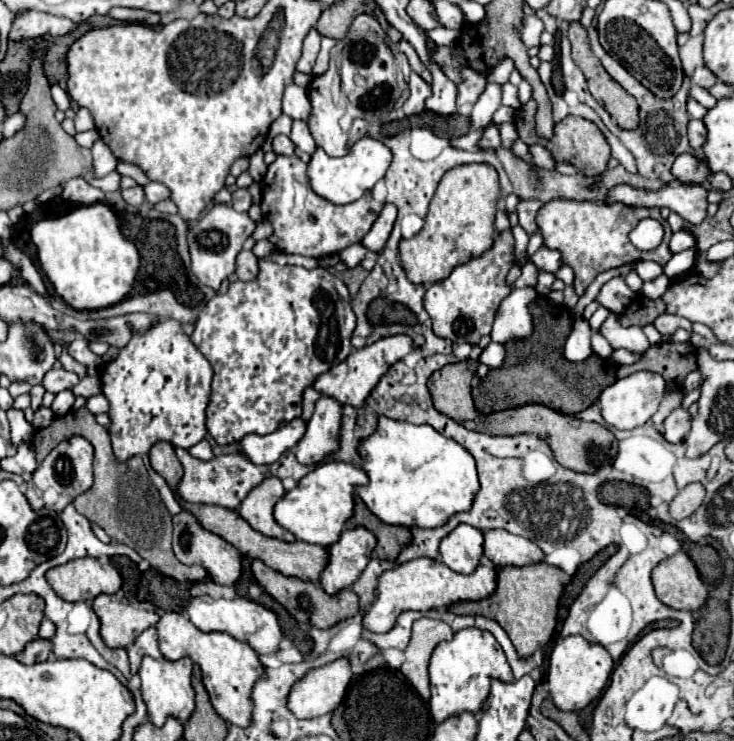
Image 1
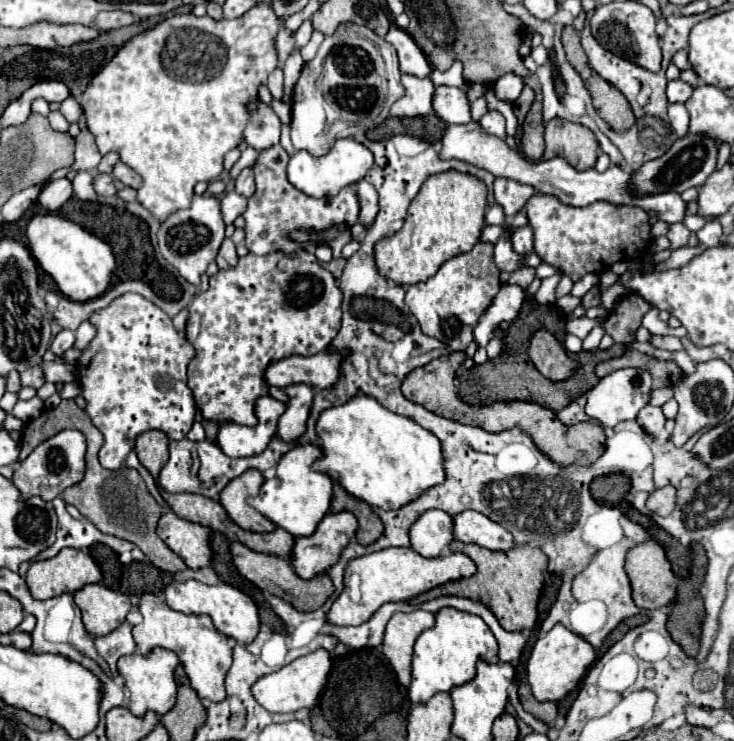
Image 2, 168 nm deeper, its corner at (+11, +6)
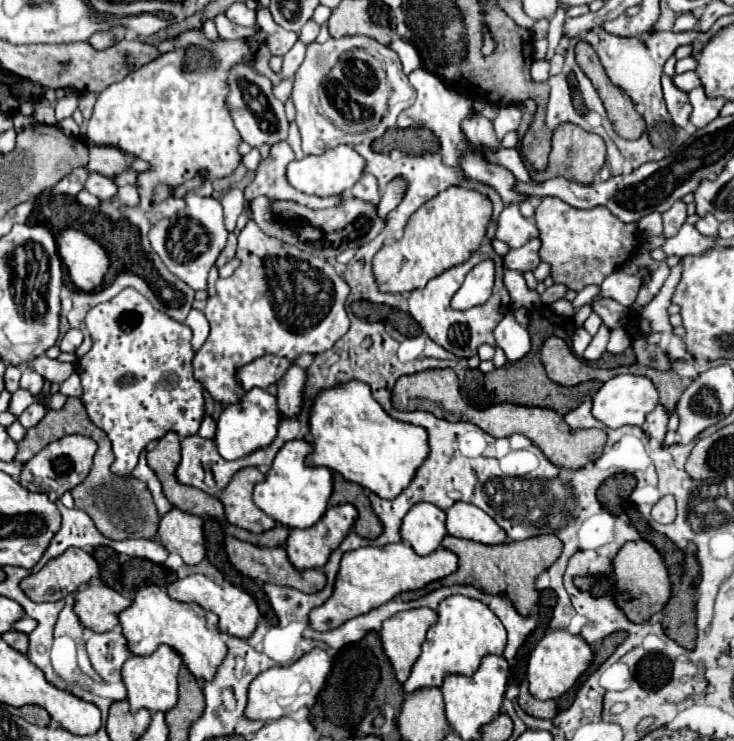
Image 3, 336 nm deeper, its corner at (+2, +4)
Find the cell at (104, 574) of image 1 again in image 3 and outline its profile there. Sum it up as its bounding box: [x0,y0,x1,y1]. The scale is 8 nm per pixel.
[21,547,97,603]

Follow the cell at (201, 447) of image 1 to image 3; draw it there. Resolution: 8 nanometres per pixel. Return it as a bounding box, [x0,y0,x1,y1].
[199,415,215,439]

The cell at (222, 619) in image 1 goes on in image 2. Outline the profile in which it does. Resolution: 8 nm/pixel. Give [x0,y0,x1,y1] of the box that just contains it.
[164,581,260,643]

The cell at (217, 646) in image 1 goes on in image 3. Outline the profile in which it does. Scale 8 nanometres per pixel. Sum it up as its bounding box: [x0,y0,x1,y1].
[119,585,227,681]

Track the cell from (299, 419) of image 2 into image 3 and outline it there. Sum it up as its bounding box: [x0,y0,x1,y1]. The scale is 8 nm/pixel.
[277,363,305,417]

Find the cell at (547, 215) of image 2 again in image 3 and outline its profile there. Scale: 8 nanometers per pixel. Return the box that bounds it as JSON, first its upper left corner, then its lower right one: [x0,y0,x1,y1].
[535,197,639,291]

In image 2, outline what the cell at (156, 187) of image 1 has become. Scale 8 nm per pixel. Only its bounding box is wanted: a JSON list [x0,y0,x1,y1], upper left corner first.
[112,163,140,189]

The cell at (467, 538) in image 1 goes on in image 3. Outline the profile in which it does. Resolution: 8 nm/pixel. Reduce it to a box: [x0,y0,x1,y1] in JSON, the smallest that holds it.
[401,503,445,555]

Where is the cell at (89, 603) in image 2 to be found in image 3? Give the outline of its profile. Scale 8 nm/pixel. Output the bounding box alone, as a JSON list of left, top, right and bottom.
[73,585,131,633]

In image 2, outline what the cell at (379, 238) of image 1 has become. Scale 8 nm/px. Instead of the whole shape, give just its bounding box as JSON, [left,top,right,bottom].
[356,179,380,227]

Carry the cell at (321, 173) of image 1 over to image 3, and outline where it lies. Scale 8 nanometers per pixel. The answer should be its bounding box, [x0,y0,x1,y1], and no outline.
[287,145,365,197]

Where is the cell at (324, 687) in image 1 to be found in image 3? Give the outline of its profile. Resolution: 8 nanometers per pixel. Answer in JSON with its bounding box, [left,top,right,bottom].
[245,647,331,721]

